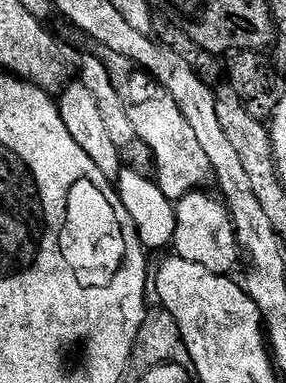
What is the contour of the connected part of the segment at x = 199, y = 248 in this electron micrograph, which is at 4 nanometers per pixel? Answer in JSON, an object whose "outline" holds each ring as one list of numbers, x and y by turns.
{"outline":[[195,191,177,202,176,235,173,252,188,259,188,263,200,263,210,273,229,274,230,268,240,261,238,240,234,234,234,225,230,222,230,213,217,196,209,197,206,191]]}

